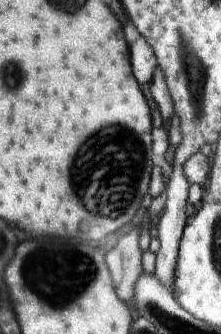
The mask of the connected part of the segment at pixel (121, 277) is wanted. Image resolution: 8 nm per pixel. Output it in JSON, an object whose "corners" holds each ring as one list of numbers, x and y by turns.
{"corners":[[140,223,130,233,118,238,113,249,105,254,114,291,123,304,129,305,134,286,143,268,141,264,143,251,139,248,139,231,144,223]]}

